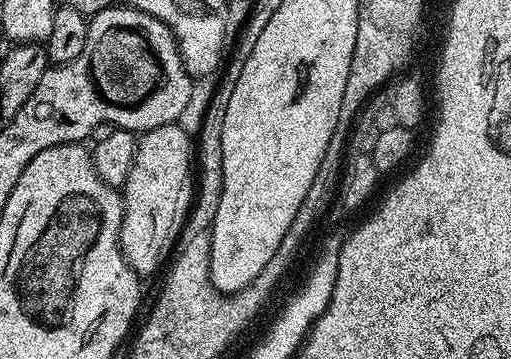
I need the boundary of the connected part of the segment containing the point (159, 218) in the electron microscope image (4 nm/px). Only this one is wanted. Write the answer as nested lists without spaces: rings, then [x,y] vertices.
[[[179,123],[158,126],[143,133],[136,141],[136,157],[122,189],[124,217],[120,231],[120,249],[128,264],[141,278],[147,278],[160,264],[164,247],[175,249],[180,232],[188,221],[194,199],[194,140],[180,129]]]

